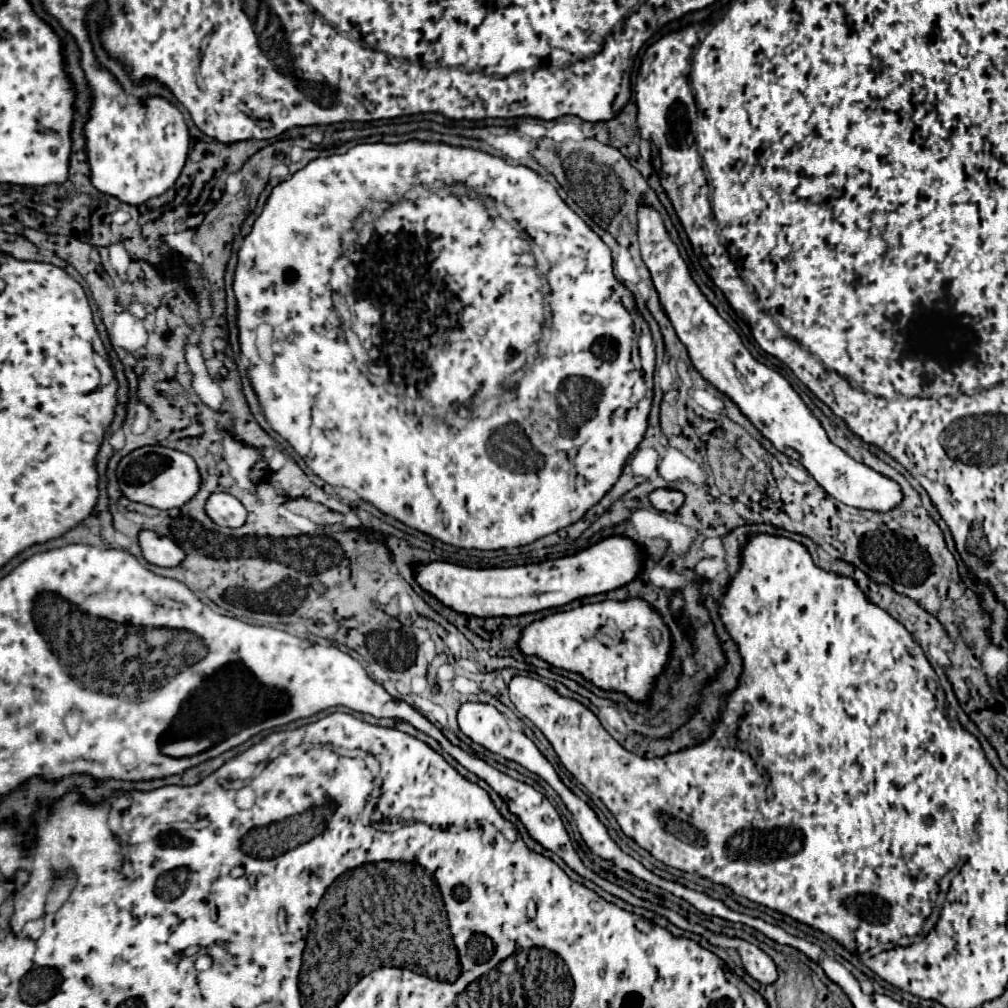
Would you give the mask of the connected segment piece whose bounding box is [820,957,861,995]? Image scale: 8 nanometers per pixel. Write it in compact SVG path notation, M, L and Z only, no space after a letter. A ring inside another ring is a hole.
M825 957L820 965L823 967L825 975L827 975L833 983L837 983L845 993L849 993L849 995L861 993L861 987L859 987L859 983L857 983L857 979L855 979L841 963L837 963L837 961L831 959L831 957Z

